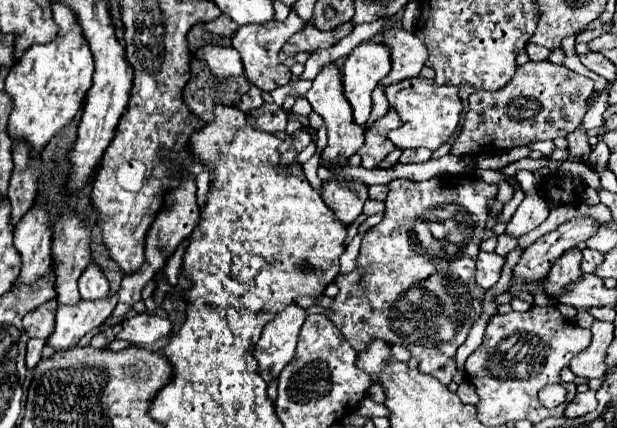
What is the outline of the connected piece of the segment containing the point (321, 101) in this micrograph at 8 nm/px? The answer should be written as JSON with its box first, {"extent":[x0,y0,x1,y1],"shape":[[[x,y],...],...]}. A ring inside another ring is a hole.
{"extent":[307,65,363,167],"shape":[[[327,65],[319,75],[317,79],[313,81],[313,87],[307,91],[307,101],[311,103],[313,111],[319,113],[325,121],[325,127],[327,127],[327,147],[323,149],[321,153],[321,161],[323,161],[323,167],[327,165],[333,165],[333,167],[341,167],[341,165],[347,165],[349,157],[355,155],[361,145],[363,145],[363,127],[355,125],[351,121],[351,105],[347,105],[347,99],[343,97],[343,83],[341,83],[341,73],[337,69],[337,65]]]}

